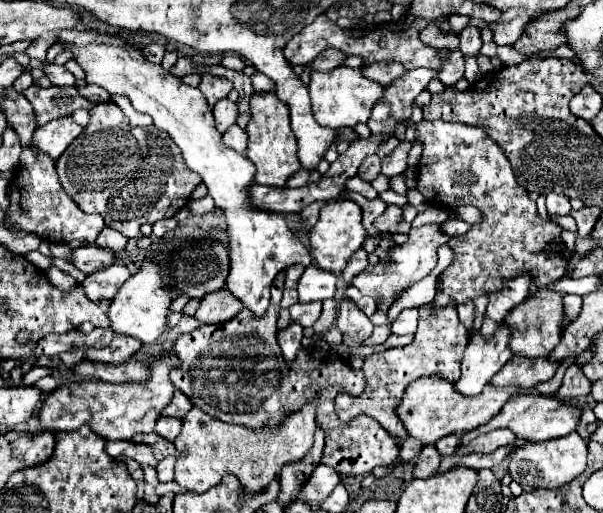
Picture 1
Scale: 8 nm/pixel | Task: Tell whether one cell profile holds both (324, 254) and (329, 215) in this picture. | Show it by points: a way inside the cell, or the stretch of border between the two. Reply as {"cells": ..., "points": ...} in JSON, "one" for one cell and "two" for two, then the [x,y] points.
{"cells":"one","points":[[338,223]]}

